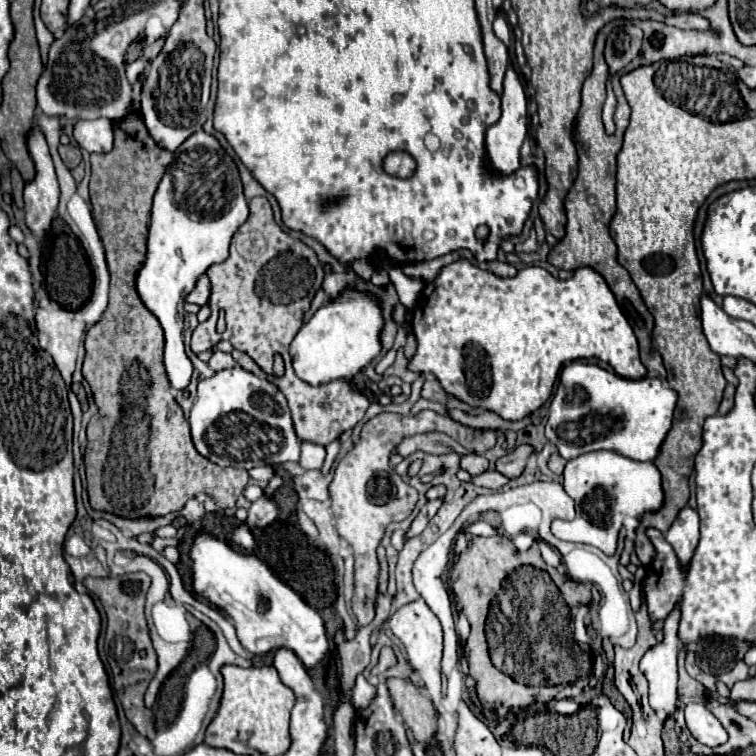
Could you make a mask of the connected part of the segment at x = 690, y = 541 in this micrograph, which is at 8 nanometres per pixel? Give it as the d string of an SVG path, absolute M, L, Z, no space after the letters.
M692 508L680 510L676 522L666 532L666 540L672 544L672 548L678 554L680 566L686 568L690 558L694 556L694 550L700 540L700 524L698 524L698 512Z

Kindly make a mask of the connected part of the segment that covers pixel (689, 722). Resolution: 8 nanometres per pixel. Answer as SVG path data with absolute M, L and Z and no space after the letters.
M706 700L704 704L688 704L686 706L686 726L692 736L706 746L720 746L726 742L726 730L720 720L712 714L712 702Z

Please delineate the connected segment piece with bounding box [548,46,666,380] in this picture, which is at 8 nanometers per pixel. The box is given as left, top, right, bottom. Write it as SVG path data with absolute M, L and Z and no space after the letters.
M596 46L594 52L598 56L594 58L592 74L584 82L584 88L582 88L584 100L582 100L580 112L576 116L576 126L574 126L574 138L576 138L576 148L578 148L580 160L578 160L578 178L574 180L574 186L566 198L566 214L568 214L566 236L551 247L548 261L557 269L566 271L575 271L576 268L588 266L606 280L606 284L610 286L610 290L614 292L614 296L618 300L620 310L624 312L626 320L630 322L630 326L638 338L640 360L648 370L646 376L666 380L666 368L662 364L662 356L656 350L652 350L654 316L648 312L648 308L646 308L636 284L632 282L628 270L618 264L616 244L608 232L610 220L616 212L616 156L622 148L622 136L624 136L624 130L626 130L628 120L630 120L630 106L624 98L618 76L614 76L612 86L614 86L614 94L618 98L618 108L614 114L616 132L612 136L608 136L604 130L604 124L602 124L602 104L606 100L606 82L610 78L610 72L608 72L608 64L604 60L604 50L598 50L598 46Z

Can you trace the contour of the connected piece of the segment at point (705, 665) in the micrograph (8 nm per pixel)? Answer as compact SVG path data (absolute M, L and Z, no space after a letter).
M706 636L696 642L694 654L696 664L700 670L712 676L720 676L734 668L738 660L744 660L744 654L750 650L750 642L736 640L736 638L724 638L724 636Z

